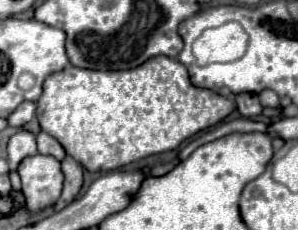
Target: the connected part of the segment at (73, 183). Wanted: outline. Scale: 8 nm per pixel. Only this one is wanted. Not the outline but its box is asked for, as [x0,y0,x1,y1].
[53,155,83,211]

